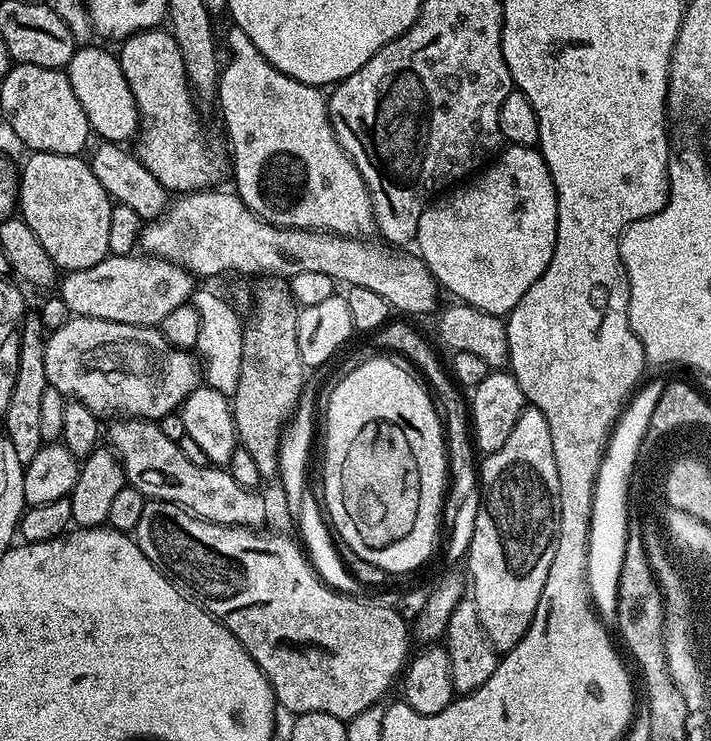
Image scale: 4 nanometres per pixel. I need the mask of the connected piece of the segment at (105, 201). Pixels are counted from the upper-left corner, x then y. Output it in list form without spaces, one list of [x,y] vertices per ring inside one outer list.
[[[32,152],[18,172],[18,216],[34,232],[57,269],[70,273],[102,262],[110,253],[110,210],[114,203],[108,191],[94,178],[91,163],[83,155]]]

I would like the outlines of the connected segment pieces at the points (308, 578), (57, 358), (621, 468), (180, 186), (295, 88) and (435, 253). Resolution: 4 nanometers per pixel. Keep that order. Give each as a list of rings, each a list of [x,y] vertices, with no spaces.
[[[148,500],[145,503],[142,518],[134,533],[134,539],[136,545],[142,550],[142,554],[146,554],[146,558],[150,558],[152,564],[167,573],[177,585],[187,589],[209,612],[222,618],[222,622],[231,630],[234,638],[238,638],[238,642],[250,654],[250,658],[254,658],[254,662],[262,670],[262,674],[266,674],[272,692],[276,696],[276,703],[283,711],[285,708],[286,711],[292,712],[291,714],[325,712],[326,714],[334,714],[334,718],[345,722],[353,720],[355,716],[362,714],[362,710],[377,707],[381,703],[380,699],[383,698],[384,691],[395,680],[397,683],[398,677],[406,667],[406,661],[410,656],[410,651],[408,652],[409,621],[401,617],[391,603],[371,604],[368,600],[362,600],[363,598],[347,596],[328,587],[317,576],[315,568],[309,563],[304,548],[295,539],[292,541],[288,536],[271,536],[268,530],[239,528],[233,524],[212,524],[209,520],[203,520],[200,516],[193,516],[187,508],[161,500]]]
[[[73,315],[66,326],[50,333],[44,341],[44,349],[49,385],[57,388],[69,401],[86,405],[97,418],[125,416],[158,422],[166,414],[177,411],[202,380],[197,357],[191,351],[173,348],[159,327],[124,325],[122,322],[103,321],[102,318]]]
[[[665,379],[645,381],[633,393],[620,413],[604,448],[599,472],[595,478],[594,502],[591,503],[590,542],[587,548],[587,582],[592,604],[602,624],[612,626],[617,620],[618,582],[628,537],[628,492],[641,444],[649,429],[650,417],[662,396]]]
[[[155,27],[149,28],[147,32],[134,33],[119,45],[118,59],[122,66],[122,74],[126,74],[126,82],[138,106],[140,126],[134,155],[142,162],[142,166],[146,166],[146,170],[150,170],[150,174],[158,178],[160,185],[172,194],[198,192],[219,185],[216,183],[223,178],[224,172],[226,176],[226,152],[223,147],[211,148],[204,141],[204,132],[200,129],[199,118],[196,117],[197,105],[194,103],[194,93],[188,82],[186,66],[182,62],[178,42],[172,37],[171,31]]]
[[[232,26],[229,27],[228,32],[228,52],[232,57],[229,58],[228,64],[227,60],[226,63],[223,65],[220,79],[218,81],[218,105],[220,104],[220,116],[222,119],[224,119],[224,128],[226,131],[228,131],[228,144],[227,147],[230,149],[230,172],[232,175],[232,172],[234,175],[236,175],[236,185],[234,185],[234,191],[237,196],[239,196],[240,200],[246,207],[248,207],[249,210],[251,210],[252,213],[254,213],[255,216],[260,216],[262,219],[264,219],[266,222],[270,222],[274,226],[278,226],[279,228],[302,228],[305,230],[315,230],[318,232],[331,232],[338,236],[351,236],[353,238],[359,237],[361,234],[368,234],[364,232],[372,232],[374,228],[374,221],[372,218],[372,199],[370,198],[370,194],[368,193],[368,187],[366,186],[366,182],[362,178],[362,174],[358,174],[358,166],[354,166],[354,162],[348,155],[342,150],[342,146],[338,142],[338,138],[334,134],[334,130],[332,129],[332,124],[328,120],[328,101],[326,99],[325,93],[323,92],[317,85],[315,84],[303,84],[302,82],[298,82],[297,80],[292,80],[290,77],[288,77],[286,74],[282,74],[279,72],[278,69],[275,68],[270,61],[268,61],[264,55],[261,54],[261,52],[258,50],[258,46],[254,46],[254,42],[250,42],[250,38],[246,38],[246,34],[242,29]]]
[[[508,144],[491,163],[481,167],[471,178],[429,203],[418,218],[414,248],[417,248],[415,251],[445,293],[453,292],[457,301],[504,318],[514,310],[514,306],[518,306],[522,294],[526,294],[526,290],[542,278],[546,266],[550,266],[557,226],[556,187],[539,147]]]

